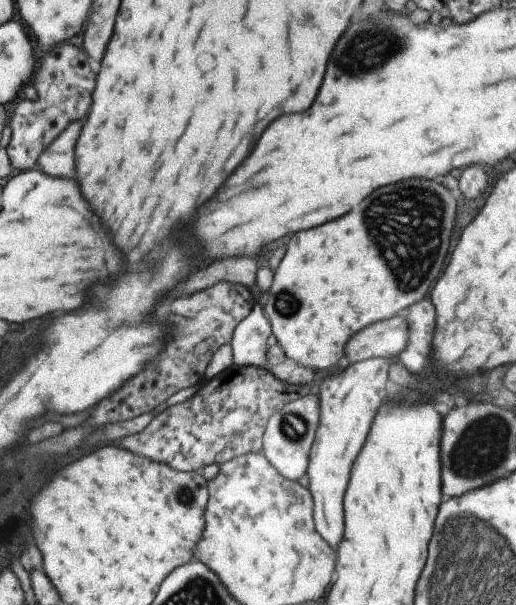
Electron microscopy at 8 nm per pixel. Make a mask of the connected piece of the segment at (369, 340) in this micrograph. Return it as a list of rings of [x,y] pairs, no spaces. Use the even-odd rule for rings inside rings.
[[[402,313],[368,325],[344,345],[344,358],[359,362],[370,358],[386,357],[396,360],[408,343],[408,325]]]

